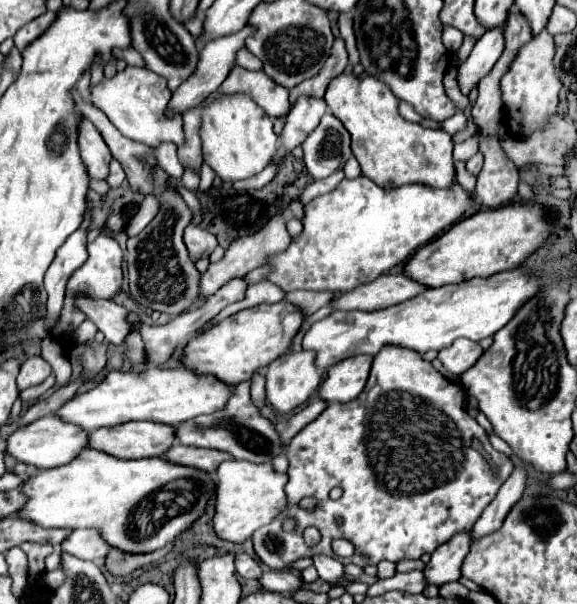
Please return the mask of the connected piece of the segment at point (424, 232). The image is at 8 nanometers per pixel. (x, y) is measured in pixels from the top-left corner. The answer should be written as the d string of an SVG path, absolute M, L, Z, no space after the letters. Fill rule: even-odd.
M365 176L343 180L333 192L305 204L303 232L293 238L285 252L267 258L265 264L271 268L267 280L283 292L351 290L403 264L419 246L461 218L469 206L471 198L459 184L449 190L407 184L385 192Z

